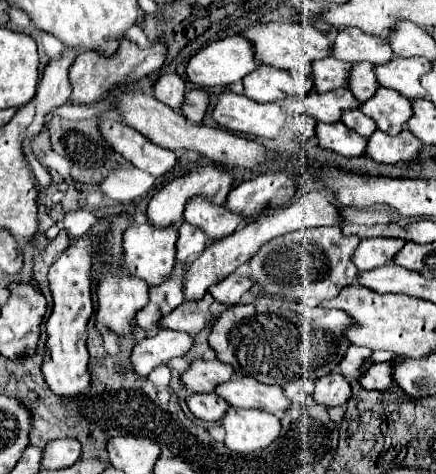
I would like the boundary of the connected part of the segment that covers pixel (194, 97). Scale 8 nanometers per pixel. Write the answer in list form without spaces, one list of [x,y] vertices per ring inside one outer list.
[[[192,89],[186,95],[186,101],[182,105],[182,113],[192,123],[202,123],[204,115],[208,111],[208,105],[210,105],[210,93],[206,89]]]

